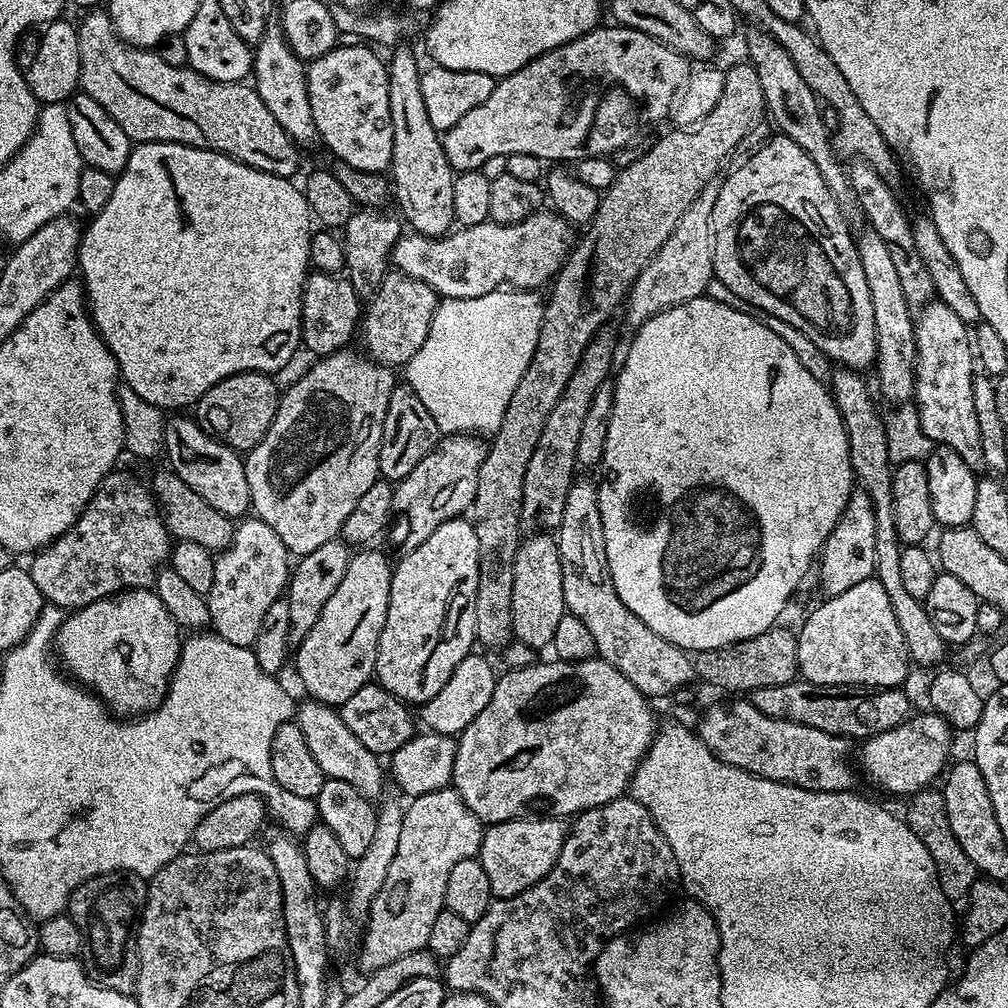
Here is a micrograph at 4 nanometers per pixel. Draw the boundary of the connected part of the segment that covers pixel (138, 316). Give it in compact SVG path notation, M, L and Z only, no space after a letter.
M137 143L133 147L130 158L126 162L126 166L115 177L116 185L114 186L114 194L110 194L110 202L106 202L106 206L98 213L91 217L92 220L83 229L80 237L80 254L78 257L78 272L82 277L82 283L86 293L88 307L92 314L92 321L96 323L96 328L100 331L101 338L106 342L106 346L114 354L116 359L116 367L118 376L121 381L130 390L134 390L134 394L138 394L138 398L146 398L146 402L150 402L154 406L165 410L184 410L184 407L195 405L196 401L201 400L206 394L206 390L210 390L218 382L222 382L227 376L233 376L239 372L266 372L269 374L277 374L296 356L296 351L301 351L302 341L300 339L300 327L302 326L302 290L304 289L304 279L308 277L310 265L310 242L312 241L312 233L314 231L314 217L310 206L306 202L303 191L299 187L292 185L293 181L287 176L275 176L269 172L258 170L254 166L246 166L242 162L238 162L229 156L223 156L220 152L211 152L205 148L191 148L185 144L142 144Z

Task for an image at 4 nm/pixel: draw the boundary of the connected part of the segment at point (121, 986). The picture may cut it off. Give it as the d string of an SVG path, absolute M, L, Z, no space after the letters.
M107 872L82 881L68 900L67 915L78 922L86 956L88 952L93 966L96 967L94 979L104 988L126 993L135 989L140 969L140 959L136 953L136 929L147 897L145 877L127 872Z

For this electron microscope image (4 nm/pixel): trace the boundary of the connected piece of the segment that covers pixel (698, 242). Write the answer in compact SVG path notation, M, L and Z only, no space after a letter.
M708 184L690 202L686 214L678 218L678 226L674 226L674 234L662 242L662 250L654 254L654 258L638 274L632 287L626 293L626 303L622 308L624 320L632 330L641 328L650 318L654 318L667 308L678 306L682 302L690 302L694 298L705 295L708 284L713 280L714 258L712 257L712 215L714 202L718 198L720 184Z

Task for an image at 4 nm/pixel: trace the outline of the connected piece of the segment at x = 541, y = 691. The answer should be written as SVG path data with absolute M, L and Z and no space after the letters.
M599 658L590 660L551 659L546 661L545 664L537 662L525 668L514 668L505 671L505 676L503 674L497 679L494 694L491 695L486 708L458 736L451 787L456 789L456 793L460 795L462 802L466 802L466 806L470 806L470 810L474 810L474 814L484 821L485 825L501 824L504 820L519 817L523 813L520 811L527 804L532 804L535 800L540 799L544 799L553 808L549 809L560 818L572 818L586 811L587 808L602 806L606 802L618 799L629 791L632 775L636 773L637 766L640 765L642 758L648 753L648 747L652 745L652 740L658 731L656 716L652 713L651 706L648 705L651 704L649 697L642 695L638 686L634 686L634 682L630 682L630 678L626 678L626 674L622 674L617 668L610 666L605 660Z

